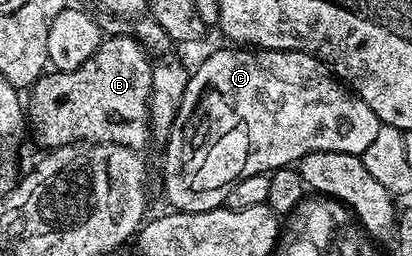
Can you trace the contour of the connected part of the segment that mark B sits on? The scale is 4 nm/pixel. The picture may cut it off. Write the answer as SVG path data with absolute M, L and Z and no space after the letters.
M110 34L103 39L101 46L76 70L60 72L47 71L29 89L28 124L34 127L43 149L53 150L65 144L115 144L125 148L142 150L146 143L151 143L150 135L150 83L152 82L151 53L142 47L133 35Z

